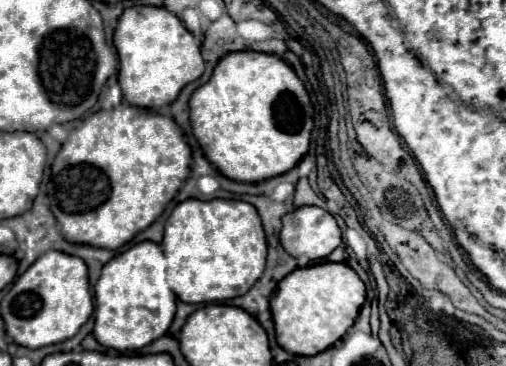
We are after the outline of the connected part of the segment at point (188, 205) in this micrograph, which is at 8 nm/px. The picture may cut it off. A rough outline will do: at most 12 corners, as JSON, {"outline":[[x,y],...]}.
{"outline":[[185,200],[165,224],[167,282],[187,304],[243,296],[263,274],[243,200]]}

